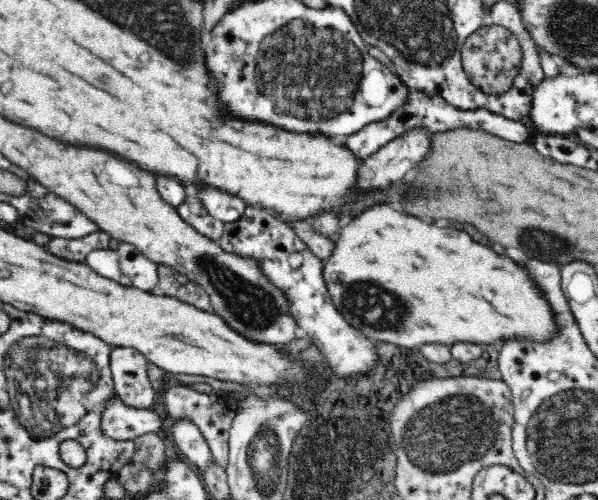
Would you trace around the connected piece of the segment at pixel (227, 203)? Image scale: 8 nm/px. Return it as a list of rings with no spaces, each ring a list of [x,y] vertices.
[[[212,188],[199,190],[197,196],[209,214],[224,223],[235,222],[243,216],[243,211],[246,208],[241,198],[234,198],[225,192],[212,190]]]

